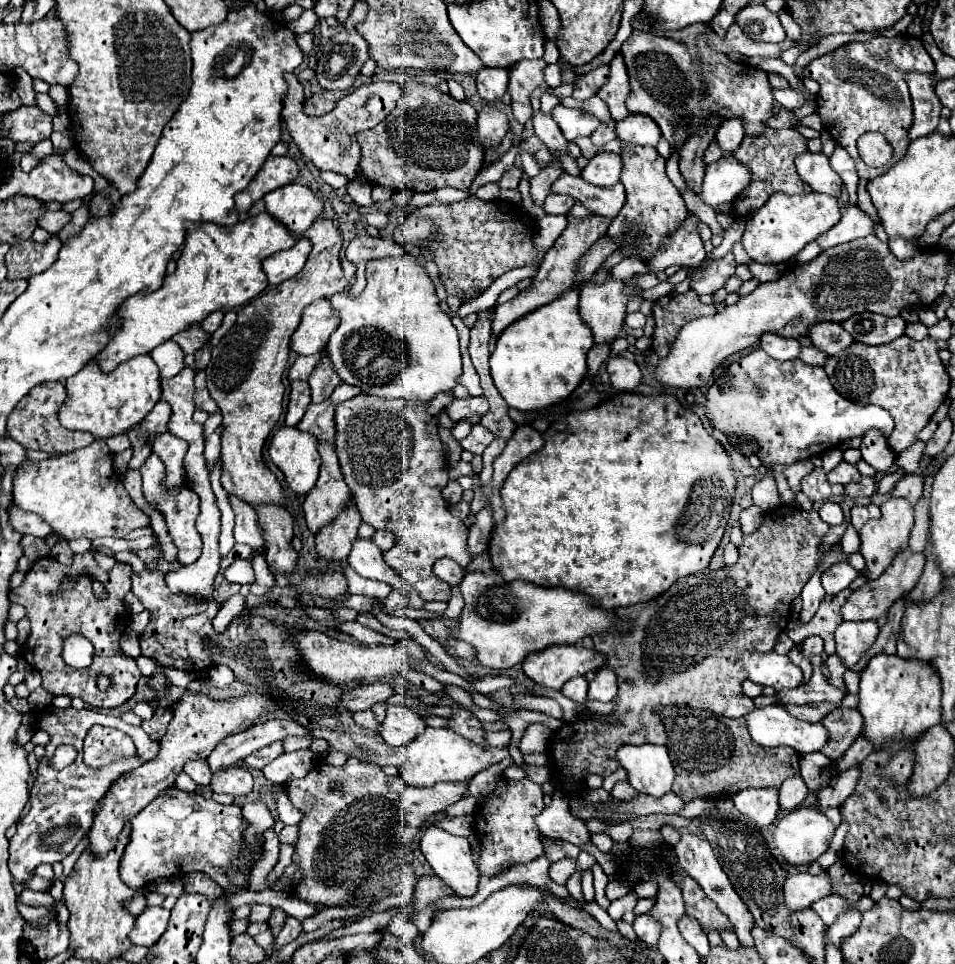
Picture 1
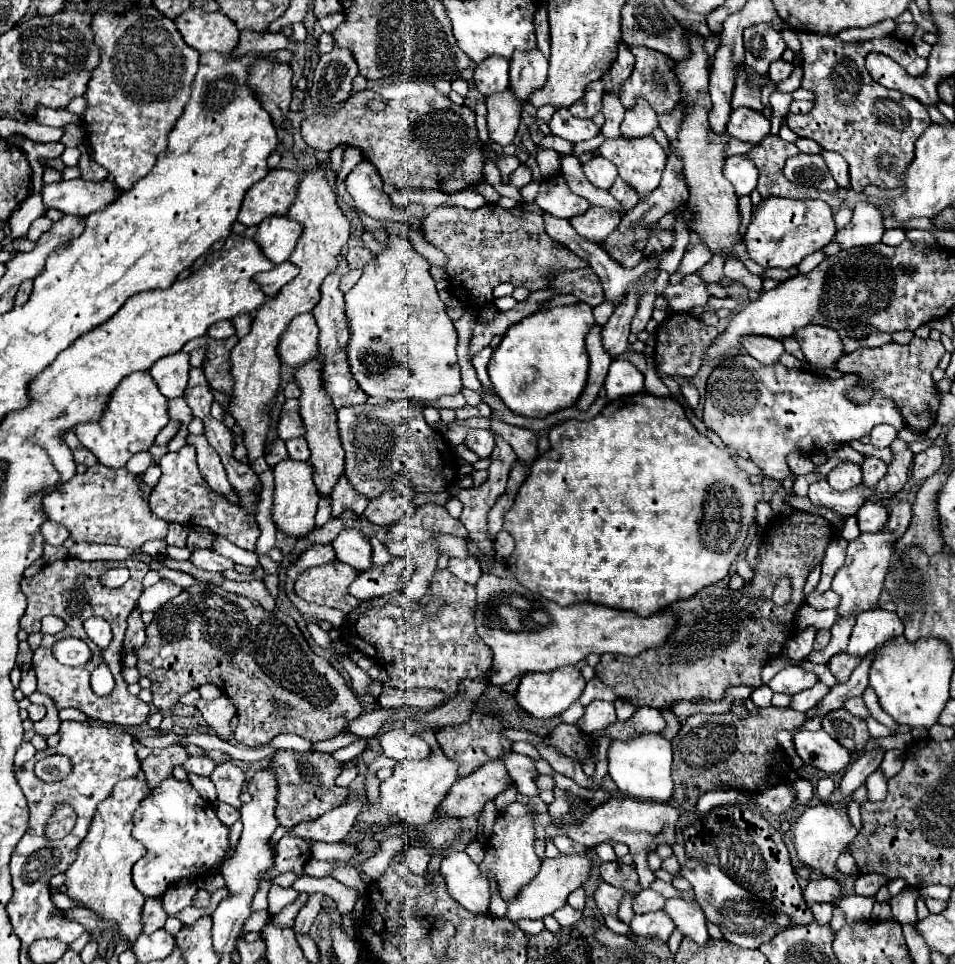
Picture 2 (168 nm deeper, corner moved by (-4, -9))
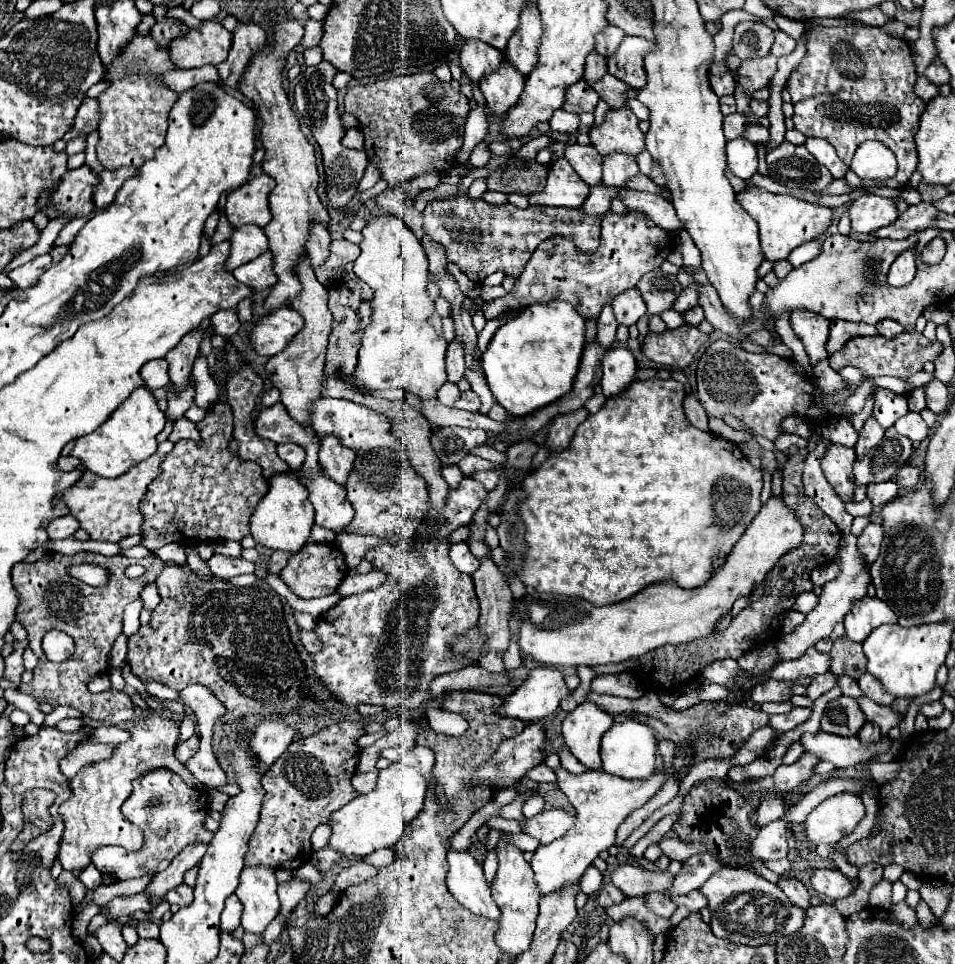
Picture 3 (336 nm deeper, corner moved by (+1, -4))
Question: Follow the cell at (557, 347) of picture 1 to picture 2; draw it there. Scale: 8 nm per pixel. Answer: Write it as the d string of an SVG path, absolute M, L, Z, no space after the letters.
M577 302L539 310L505 332L487 370L497 396L509 410L519 416L545 418L545 414L569 408L579 400L587 384L585 332L589 332L589 324L593 324L591 306Z

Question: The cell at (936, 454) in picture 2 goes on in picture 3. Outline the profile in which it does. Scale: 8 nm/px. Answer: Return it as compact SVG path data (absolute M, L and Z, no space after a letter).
M904 465L900 467L900 471L896 473L896 483L904 489L912 489L918 485L920 481L920 475L922 475L922 469L918 467L912 467L912 465Z

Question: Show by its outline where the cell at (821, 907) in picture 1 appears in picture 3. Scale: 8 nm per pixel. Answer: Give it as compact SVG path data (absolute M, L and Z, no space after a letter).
M782 877L776 885L786 893L786 897L788 897L794 905L804 907L804 909L810 907L810 903L808 903L808 901L810 901L810 893L808 893L808 889L806 889L798 879Z

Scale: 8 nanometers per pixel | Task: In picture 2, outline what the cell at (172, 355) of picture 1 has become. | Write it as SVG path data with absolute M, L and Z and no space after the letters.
M175 352L175 354L163 356L151 366L149 372L165 398L179 398L187 388L189 354Z

